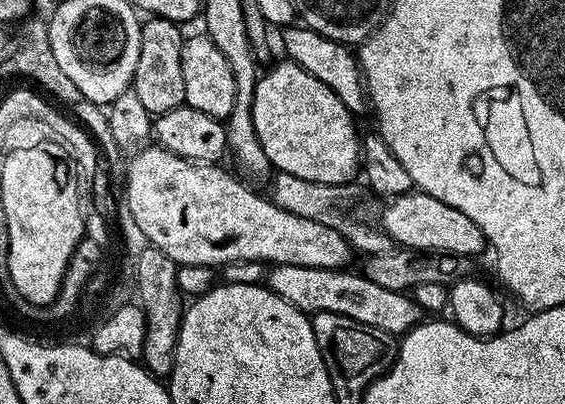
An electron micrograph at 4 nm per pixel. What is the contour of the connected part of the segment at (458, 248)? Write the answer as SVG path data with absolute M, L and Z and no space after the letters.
M418 190L404 193L394 199L388 199L383 205L383 222L381 228L394 241L396 245L405 248L420 248L428 252L429 250L441 250L449 254L458 256L478 257L478 252L482 248L488 247L485 234L473 218L468 218L461 214L453 206L445 206L437 198Z

